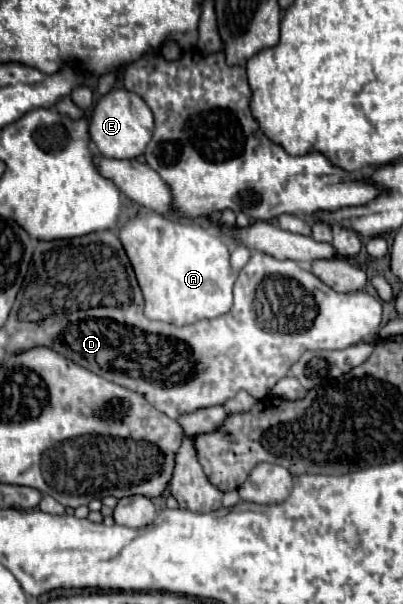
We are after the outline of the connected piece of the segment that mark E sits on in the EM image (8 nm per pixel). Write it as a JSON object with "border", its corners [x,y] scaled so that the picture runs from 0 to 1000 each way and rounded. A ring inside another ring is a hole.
{"border":[[[285,146],[246,162],[221,195],[221,225],[236,235],[241,248],[270,262],[340,262],[355,255],[380,219],[380,189],[370,175],[335,156],[310,146]]]}

